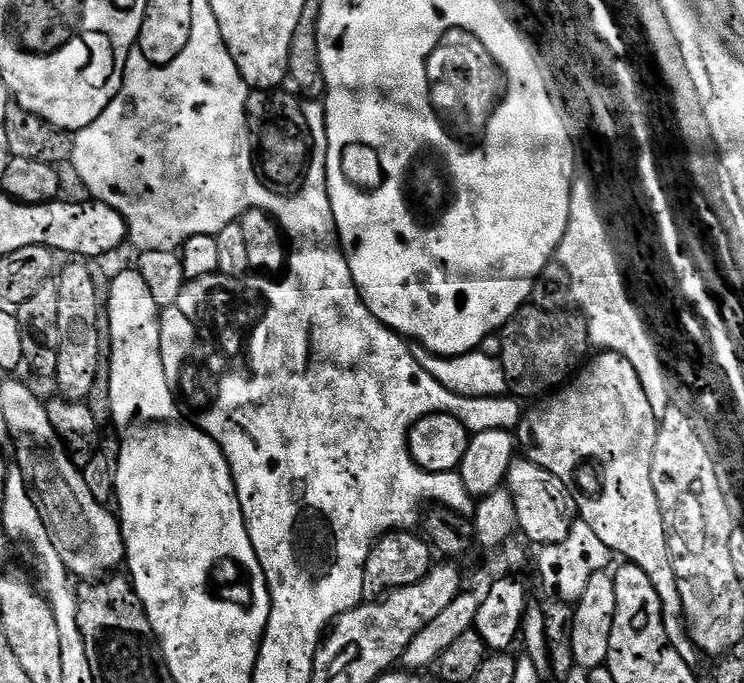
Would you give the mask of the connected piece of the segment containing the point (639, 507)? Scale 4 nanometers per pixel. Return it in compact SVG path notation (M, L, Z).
M601 351L593 355L567 384L537 399L533 404L536 405L523 413L520 424L514 429L519 451L538 466L550 470L554 478L562 478L574 498L579 519L594 530L594 534L611 552L617 557L624 556L620 558L627 563L646 570L662 602L664 629L669 644L674 650L678 650L680 657L688 664L699 665L702 653L689 636L688 626L684 622L684 607L678 594L674 566L670 562L662 506L658 506L658 494L654 494L654 478L650 478L650 462L654 462L654 442L658 438L660 426L654 410L650 410L646 390L642 390L642 382L638 382L634 366L630 366L630 362L622 358L622 354Z

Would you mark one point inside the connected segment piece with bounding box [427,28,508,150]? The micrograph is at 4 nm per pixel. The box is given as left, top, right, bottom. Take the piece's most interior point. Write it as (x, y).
(455, 70)

